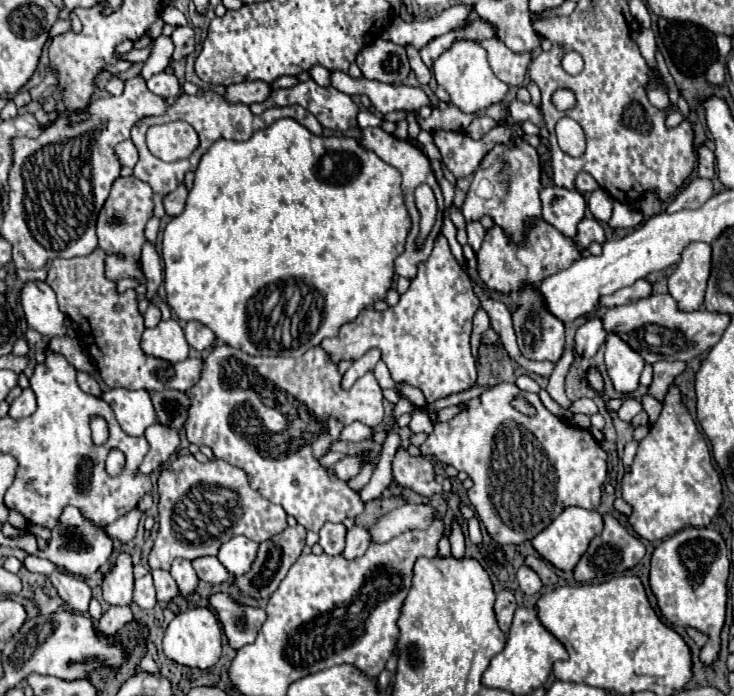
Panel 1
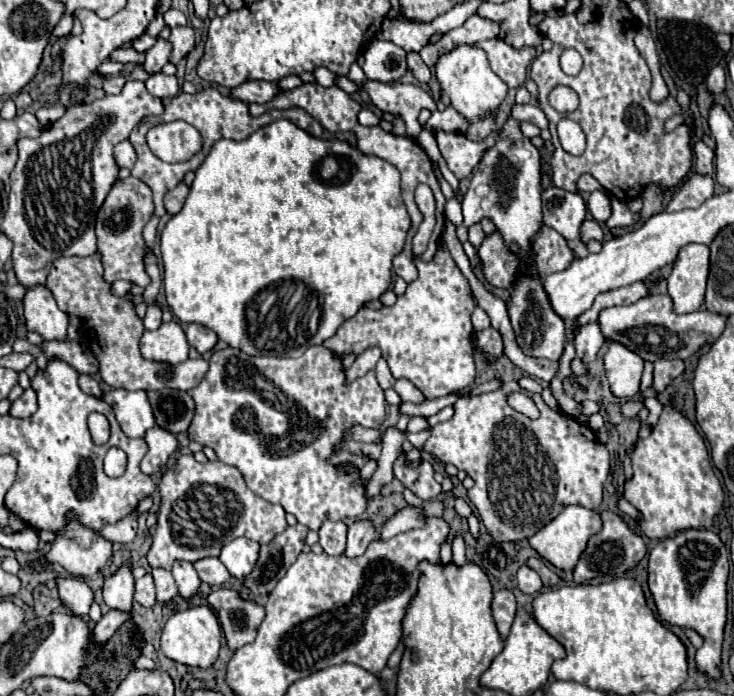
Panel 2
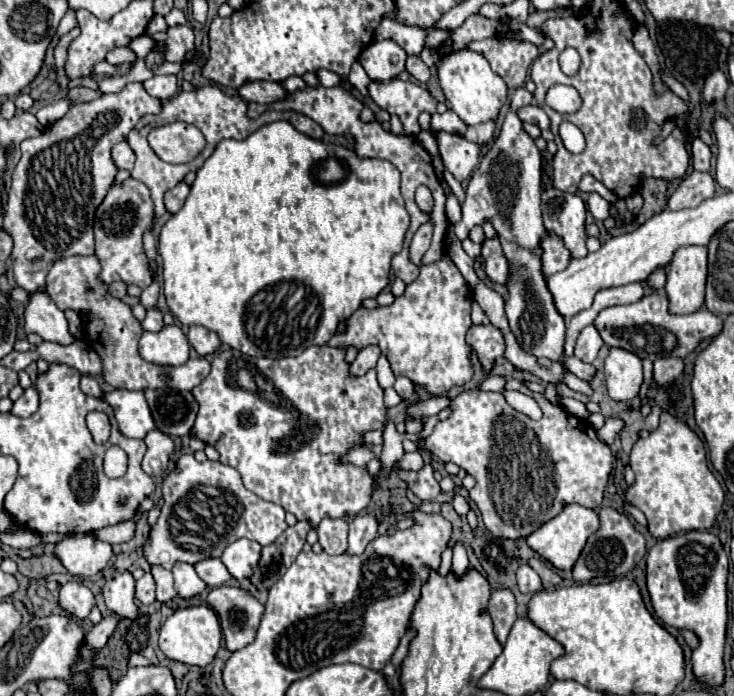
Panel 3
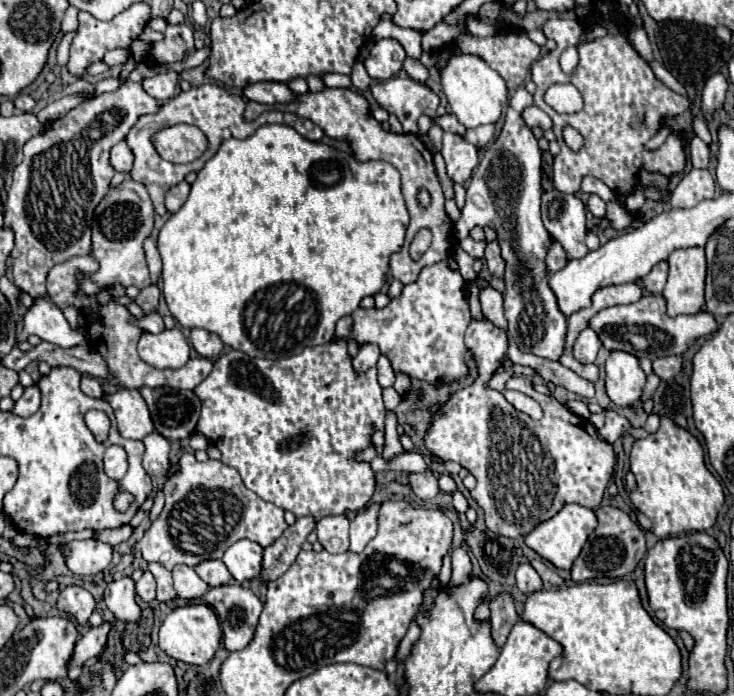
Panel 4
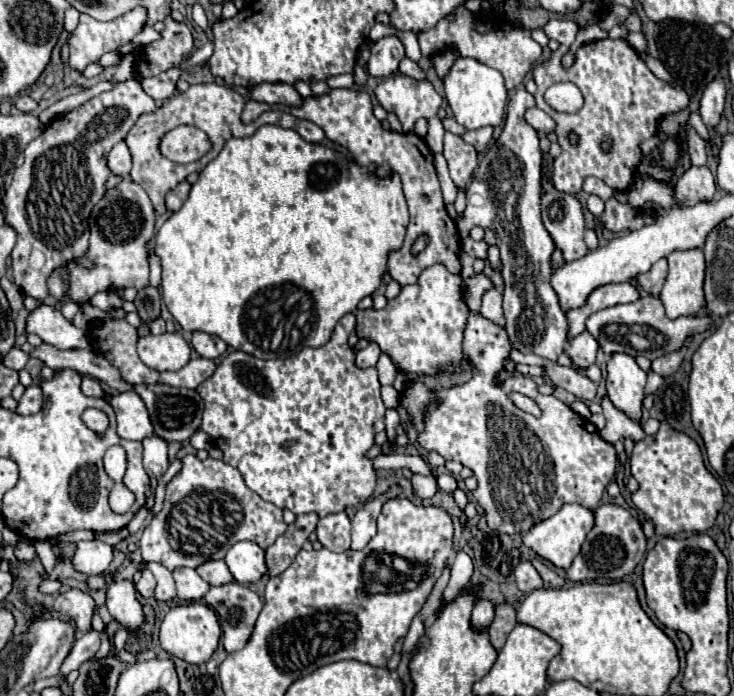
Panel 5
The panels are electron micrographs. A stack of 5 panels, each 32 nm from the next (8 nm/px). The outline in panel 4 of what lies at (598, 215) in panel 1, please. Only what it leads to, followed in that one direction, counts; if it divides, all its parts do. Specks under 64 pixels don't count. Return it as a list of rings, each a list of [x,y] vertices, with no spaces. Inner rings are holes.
[[[592,194],[590,198],[588,198],[588,210],[596,216],[596,218],[604,218],[604,212],[606,212],[606,202],[600,198],[600,196],[596,196],[596,194]]]

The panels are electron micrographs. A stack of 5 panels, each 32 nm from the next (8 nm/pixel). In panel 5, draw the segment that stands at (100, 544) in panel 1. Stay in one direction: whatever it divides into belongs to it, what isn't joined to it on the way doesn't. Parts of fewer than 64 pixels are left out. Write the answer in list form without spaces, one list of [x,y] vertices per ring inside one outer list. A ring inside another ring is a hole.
[[[94,538],[90,542],[78,542],[78,550],[72,558],[72,566],[86,576],[104,574],[114,558],[112,552],[114,552],[114,548],[98,538]]]

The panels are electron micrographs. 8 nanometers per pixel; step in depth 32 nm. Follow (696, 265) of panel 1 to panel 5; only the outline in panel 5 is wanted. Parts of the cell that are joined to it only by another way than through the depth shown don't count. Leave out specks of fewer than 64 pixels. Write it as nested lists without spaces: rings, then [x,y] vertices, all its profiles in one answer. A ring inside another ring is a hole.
[[[700,248],[676,250],[668,256],[668,274],[660,292],[660,300],[670,320],[680,316],[696,316],[704,302],[704,254]]]

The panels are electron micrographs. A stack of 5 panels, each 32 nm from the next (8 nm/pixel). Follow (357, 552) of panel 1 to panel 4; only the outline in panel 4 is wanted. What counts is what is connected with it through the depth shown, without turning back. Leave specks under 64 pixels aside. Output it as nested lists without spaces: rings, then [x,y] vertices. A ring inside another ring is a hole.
[[[374,502],[362,508],[356,514],[356,518],[352,518],[350,522],[350,550],[352,552],[362,552],[364,546],[376,536],[378,510],[380,510],[380,504]]]

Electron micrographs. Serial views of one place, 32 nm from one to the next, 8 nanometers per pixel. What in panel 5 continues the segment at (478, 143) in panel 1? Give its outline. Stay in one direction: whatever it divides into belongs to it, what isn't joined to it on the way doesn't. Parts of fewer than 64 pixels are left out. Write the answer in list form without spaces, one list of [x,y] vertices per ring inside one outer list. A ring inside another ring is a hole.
[[[446,132],[444,134],[444,158],[448,162],[454,184],[460,190],[466,190],[466,184],[470,182],[472,172],[478,166],[478,158],[476,158],[476,152],[472,152],[472,146],[466,144],[460,136]]]

